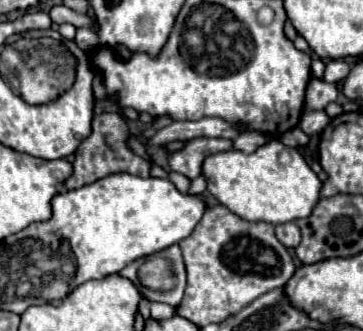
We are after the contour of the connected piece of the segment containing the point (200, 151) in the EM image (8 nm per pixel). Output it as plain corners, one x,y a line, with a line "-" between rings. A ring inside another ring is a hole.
195,138
195,140
189,140
181,152
171,154
169,164
171,164
171,170
193,180
201,174
203,158
215,152
231,150
231,148
233,148
233,140
227,140
227,138

